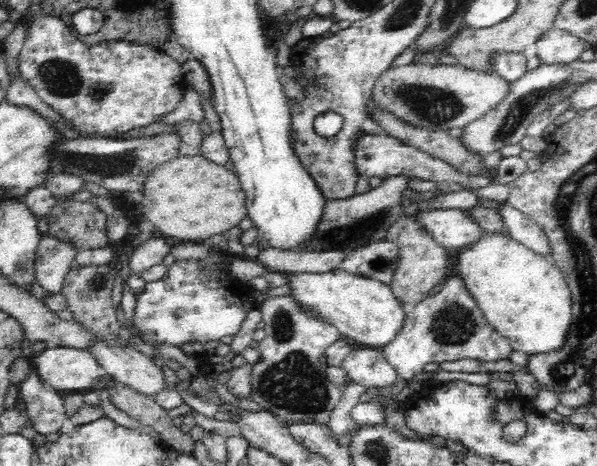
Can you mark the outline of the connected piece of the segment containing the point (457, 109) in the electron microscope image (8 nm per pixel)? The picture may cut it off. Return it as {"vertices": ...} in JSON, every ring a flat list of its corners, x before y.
{"vertices":[[412,62,406,66,394,66,386,70,372,92,374,108,380,112,390,112,394,118,406,126,434,132,450,132,452,128,466,128,488,110,496,108,506,94,508,82,502,76,480,74,464,66,428,66]]}

